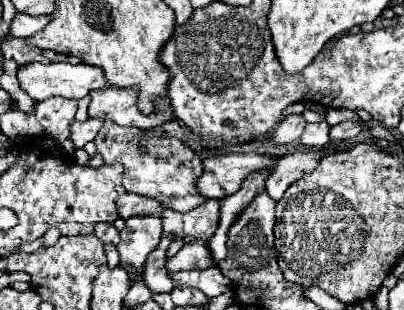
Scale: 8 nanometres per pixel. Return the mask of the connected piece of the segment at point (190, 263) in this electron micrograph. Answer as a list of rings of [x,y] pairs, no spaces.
[[[190,241],[168,259],[168,271],[184,271],[184,269],[208,269],[214,265],[214,259],[204,241]]]

